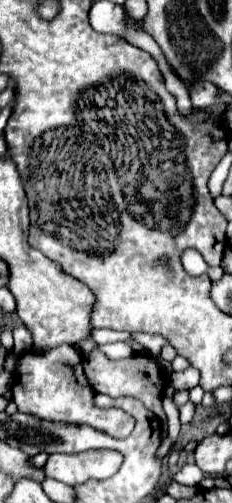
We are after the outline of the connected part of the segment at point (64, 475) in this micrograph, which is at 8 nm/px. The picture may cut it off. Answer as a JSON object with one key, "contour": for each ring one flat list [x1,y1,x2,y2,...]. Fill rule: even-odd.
{"contour":[[106,449,81,454,51,454,43,470,45,476,75,486,91,478,101,480,114,475,122,462,119,452]]}

